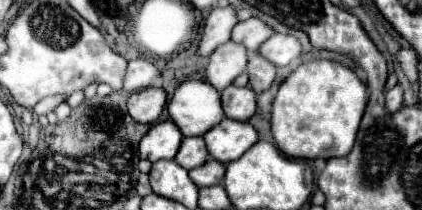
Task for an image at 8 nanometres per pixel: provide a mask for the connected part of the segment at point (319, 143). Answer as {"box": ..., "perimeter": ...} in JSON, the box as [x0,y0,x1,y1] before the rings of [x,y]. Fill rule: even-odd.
{"box":[271,60,367,158],"perimeter":[[[329,60],[301,64],[279,86],[271,110],[271,132],[281,152],[293,158],[345,156],[355,144],[367,102],[367,86],[353,70]]]}

